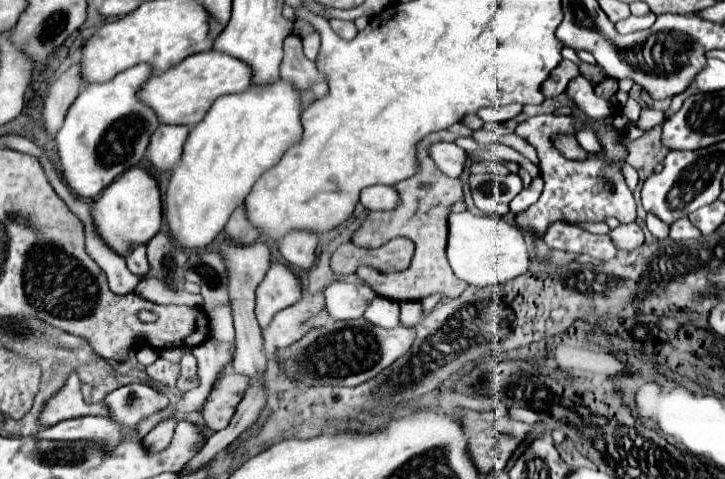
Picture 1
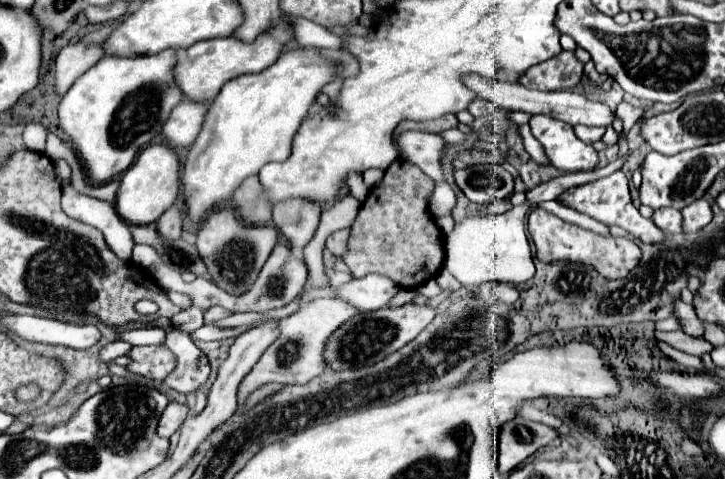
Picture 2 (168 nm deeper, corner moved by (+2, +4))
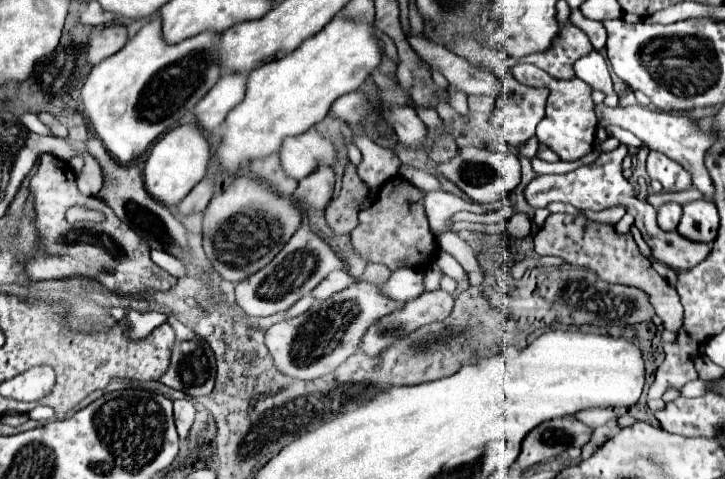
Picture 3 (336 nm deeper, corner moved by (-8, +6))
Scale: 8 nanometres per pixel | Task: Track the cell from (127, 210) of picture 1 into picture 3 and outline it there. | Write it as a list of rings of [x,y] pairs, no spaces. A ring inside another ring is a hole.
[[[178,126],[158,138],[148,154],[144,166],[144,188],[156,202],[164,206],[178,204],[206,174],[210,160],[210,146],[198,126]]]

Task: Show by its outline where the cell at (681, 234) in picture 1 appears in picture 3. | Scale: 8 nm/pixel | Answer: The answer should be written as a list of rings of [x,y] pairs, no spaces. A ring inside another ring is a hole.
[[[668,202],[658,210],[658,224],[664,230],[676,230],[678,228],[678,218],[682,218],[682,206]]]

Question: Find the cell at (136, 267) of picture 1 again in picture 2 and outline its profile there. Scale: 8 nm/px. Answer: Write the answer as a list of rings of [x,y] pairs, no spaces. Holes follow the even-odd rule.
[[[66,186],[66,190],[62,190],[62,208],[70,218],[76,218],[98,228],[104,234],[112,252],[116,252],[116,256],[120,256],[122,260],[132,258],[132,234],[128,232],[126,224],[118,218],[110,204],[84,196],[76,192],[72,186]]]

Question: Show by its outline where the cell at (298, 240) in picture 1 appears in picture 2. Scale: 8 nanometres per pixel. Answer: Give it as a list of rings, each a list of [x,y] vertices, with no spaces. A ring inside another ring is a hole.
[[[288,198],[276,204],[272,212],[274,226],[286,236],[292,248],[304,248],[320,222],[322,206],[304,198]]]

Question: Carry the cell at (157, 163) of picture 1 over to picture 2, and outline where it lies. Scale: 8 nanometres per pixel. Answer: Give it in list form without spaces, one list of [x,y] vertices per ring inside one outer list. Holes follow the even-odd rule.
[[[192,100],[180,102],[172,110],[168,124],[164,124],[164,128],[162,128],[164,140],[172,148],[192,146],[204,124],[206,110],[208,110],[208,102],[192,102]]]

